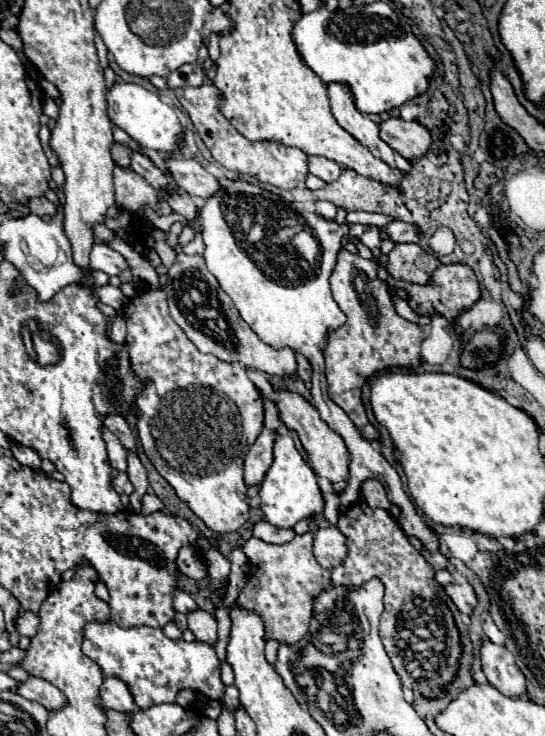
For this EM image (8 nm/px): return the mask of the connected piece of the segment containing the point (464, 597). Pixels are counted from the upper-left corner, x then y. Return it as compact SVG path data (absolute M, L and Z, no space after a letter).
M463 581L463 583L451 583L445 587L445 593L453 599L453 603L459 607L461 613L465 615L471 615L475 611L475 605L477 605L477 595L473 591L473 587Z

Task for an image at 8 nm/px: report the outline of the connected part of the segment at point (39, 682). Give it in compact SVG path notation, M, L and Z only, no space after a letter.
M29 677L25 683L19 685L17 693L29 701L41 703L49 711L61 711L67 705L65 695L55 685L39 677Z

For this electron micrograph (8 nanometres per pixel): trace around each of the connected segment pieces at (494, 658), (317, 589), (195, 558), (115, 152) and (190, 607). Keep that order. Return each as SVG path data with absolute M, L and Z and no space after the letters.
M485 641L481 649L481 667L487 679L491 681L491 685L497 687L503 695L511 699L525 697L527 681L525 681L523 671L519 671L515 657L509 649L495 645L491 641Z
M311 533L295 535L289 543L283 545L265 543L257 537L245 541L243 553L249 557L251 573L235 603L239 607L247 607L247 611L255 611L257 615L261 615L265 623L265 639L293 645L309 631L313 601L321 591L331 587L331 575L315 561L311 547Z
M193 545L183 547L183 549L179 551L177 567L179 567L179 571L181 571L183 575L187 575L187 577L191 577L191 579L201 581L201 579L207 577L207 565L203 563L203 553L201 553L197 547L193 547Z
M113 141L111 155L113 155L113 161L115 161L119 167L127 167L127 169L131 169L131 155L133 155L133 149L131 149L131 147Z
M175 591L173 605L175 605L175 611L185 613L185 615L197 609L197 601L195 601L195 599L193 599L189 593L185 593L185 591Z

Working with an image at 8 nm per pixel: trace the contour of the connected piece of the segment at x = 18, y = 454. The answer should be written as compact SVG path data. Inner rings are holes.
M11 443L11 453L13 453L13 457L15 457L19 463L31 467L33 471L41 471L41 457L39 457L33 449L23 447L23 445L19 445L19 443Z

